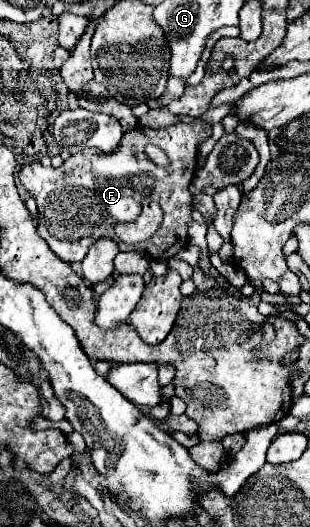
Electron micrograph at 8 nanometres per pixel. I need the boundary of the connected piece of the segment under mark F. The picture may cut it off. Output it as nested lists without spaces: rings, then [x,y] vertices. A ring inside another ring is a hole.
[[[176,123],[166,129],[136,127],[134,131],[124,133],[124,141],[112,153],[102,153],[94,147],[88,147],[88,151],[76,153],[66,159],[58,169],[44,167],[42,163],[24,165],[18,177],[38,203],[38,233],[46,239],[48,247],[66,263],[82,263],[88,247],[98,239],[112,239],[118,243],[120,251],[138,251],[154,259],[166,261],[178,255],[188,243],[188,223],[192,221],[194,197],[190,193],[190,183],[196,171],[196,147],[208,135],[210,127],[200,127],[200,123]],[[148,143],[166,151],[170,159],[166,167],[158,167],[144,153],[144,147]],[[78,193],[84,193],[84,211],[80,211],[80,215],[74,215],[74,211],[70,211],[72,203],[68,197]],[[150,195],[156,195],[156,203],[164,211],[160,235],[166,237],[152,239],[140,245],[122,243],[114,235],[114,225],[134,221],[140,215],[142,201]]]

